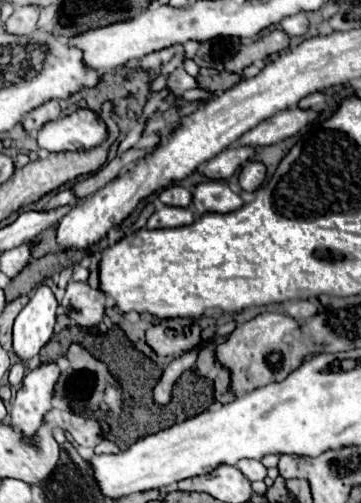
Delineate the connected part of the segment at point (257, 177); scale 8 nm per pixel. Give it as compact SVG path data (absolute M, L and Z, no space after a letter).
M248 162L240 172L240 186L246 192L254 192L266 178L266 166L262 162Z

